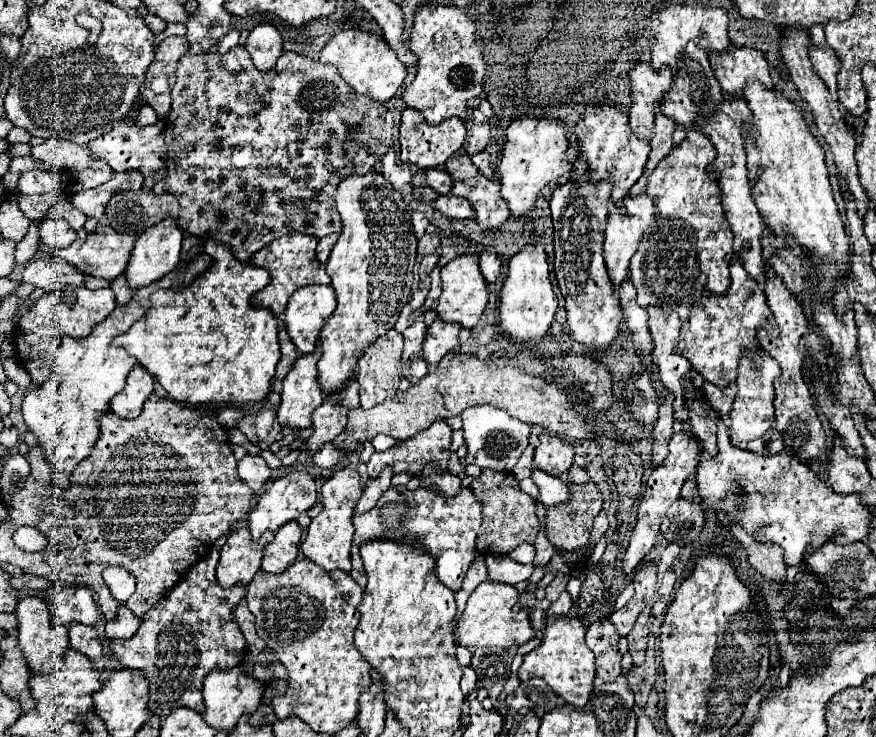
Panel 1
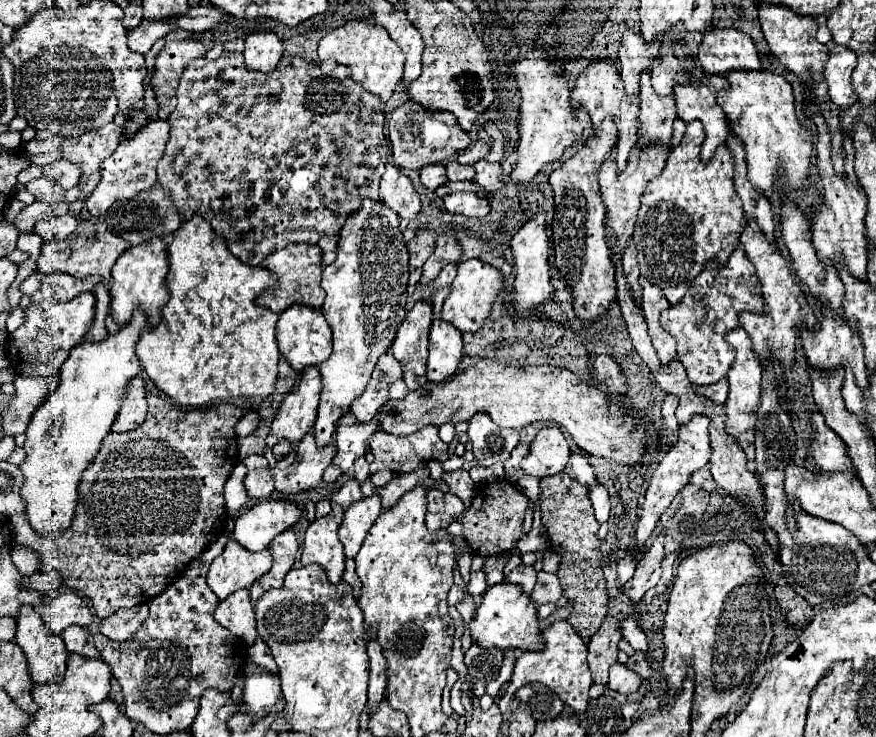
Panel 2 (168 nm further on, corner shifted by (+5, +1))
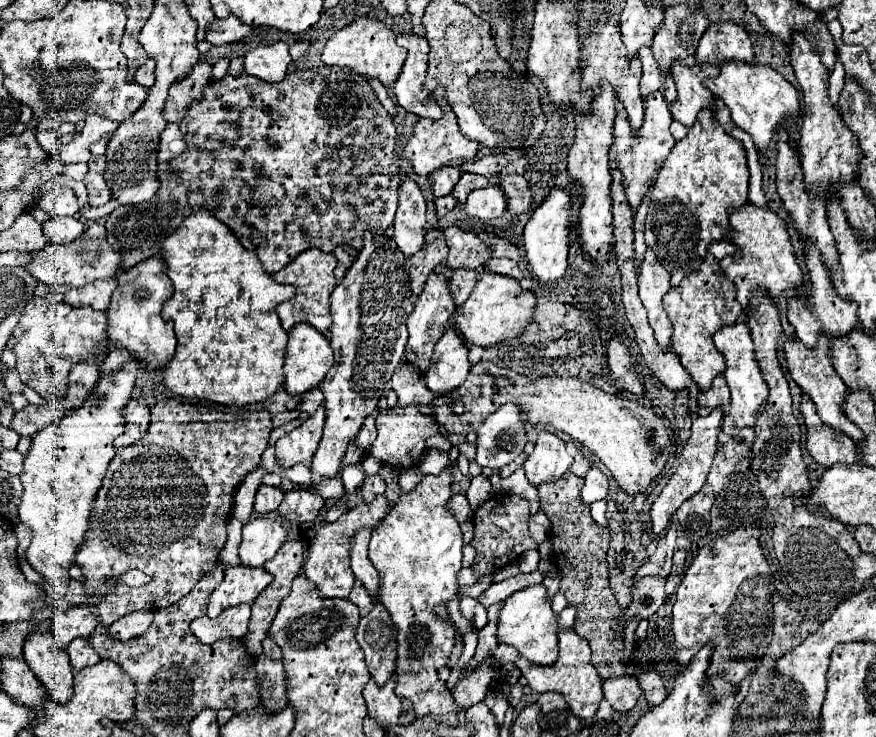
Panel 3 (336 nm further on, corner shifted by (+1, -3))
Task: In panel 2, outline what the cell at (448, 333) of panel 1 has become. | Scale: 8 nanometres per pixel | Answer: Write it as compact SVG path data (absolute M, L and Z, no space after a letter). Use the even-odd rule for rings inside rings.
M441 319L431 323L429 333L429 359L427 359L427 379L429 381L443 381L457 371L461 361L461 331L451 327Z

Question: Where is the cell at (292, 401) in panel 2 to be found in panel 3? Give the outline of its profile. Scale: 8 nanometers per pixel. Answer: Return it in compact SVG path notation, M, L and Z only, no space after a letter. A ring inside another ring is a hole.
M319 407L313 417L309 417L301 427L293 429L285 437L281 437L275 443L277 463L283 469L289 469L297 463L307 463L313 459L321 435L323 435L323 423L325 423L325 409Z

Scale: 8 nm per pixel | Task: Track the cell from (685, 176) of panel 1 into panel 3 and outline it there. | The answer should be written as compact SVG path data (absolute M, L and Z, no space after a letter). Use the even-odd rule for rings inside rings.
M701 109L687 137L675 143L659 169L645 223L645 243L667 265L673 285L679 285L681 277L701 265L713 241L729 239L727 209L747 203L747 185L749 169L743 143L723 131L711 109Z

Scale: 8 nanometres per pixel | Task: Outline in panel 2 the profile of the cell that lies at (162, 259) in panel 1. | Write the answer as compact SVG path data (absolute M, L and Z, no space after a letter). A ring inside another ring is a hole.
M155 237L151 241L145 241L141 245L129 247L113 265L111 271L111 315L117 321L117 325L125 325L133 309L137 305L143 307L143 311L149 317L149 325L157 325L161 321L161 307L169 301L169 291L165 287L165 275L169 271L167 261L167 243L163 237Z

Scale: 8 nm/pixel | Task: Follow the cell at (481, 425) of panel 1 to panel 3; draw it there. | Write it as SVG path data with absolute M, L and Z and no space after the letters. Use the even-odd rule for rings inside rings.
M513 403L501 405L477 431L477 465L501 469L523 453L527 431L521 411Z

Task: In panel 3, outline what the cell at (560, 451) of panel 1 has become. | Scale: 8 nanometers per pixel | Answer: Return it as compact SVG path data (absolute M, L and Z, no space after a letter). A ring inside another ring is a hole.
M539 433L533 453L525 461L525 473L533 487L545 481L557 481L571 467L573 457L567 453L565 441L553 433Z

